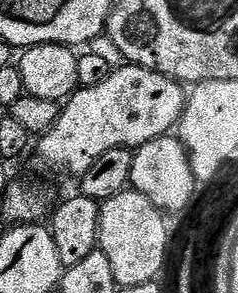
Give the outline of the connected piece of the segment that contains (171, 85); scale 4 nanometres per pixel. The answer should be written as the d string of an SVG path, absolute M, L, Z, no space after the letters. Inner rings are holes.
M122 65L109 74L107 81L95 87L82 87L69 96L60 108L55 125L46 135L36 140L37 159L47 170L57 175L84 177L93 168L95 161L99 161L99 157L111 149L138 149L152 139L168 136L180 124L186 102L186 88L176 80L168 79L157 71L148 71L145 67Z

